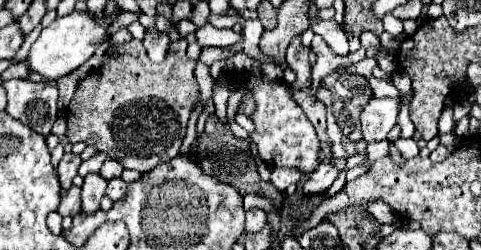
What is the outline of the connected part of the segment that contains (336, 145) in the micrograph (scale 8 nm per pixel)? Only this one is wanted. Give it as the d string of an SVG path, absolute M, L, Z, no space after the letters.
M331 112L327 114L327 134L329 134L329 140L333 144L333 158L349 158L349 156L355 156L355 154L361 154L365 152L367 144L361 140L361 142L351 142L347 140L339 126L335 124L335 118L331 116Z

